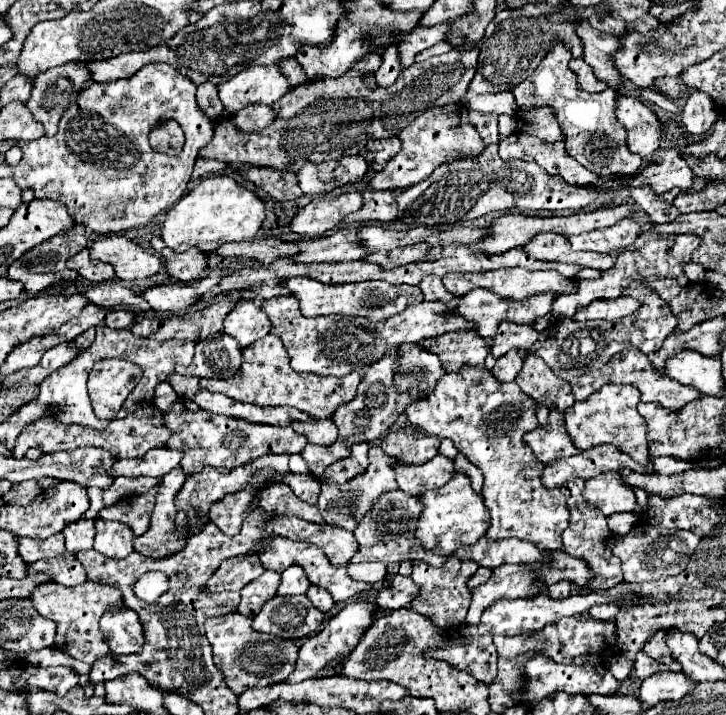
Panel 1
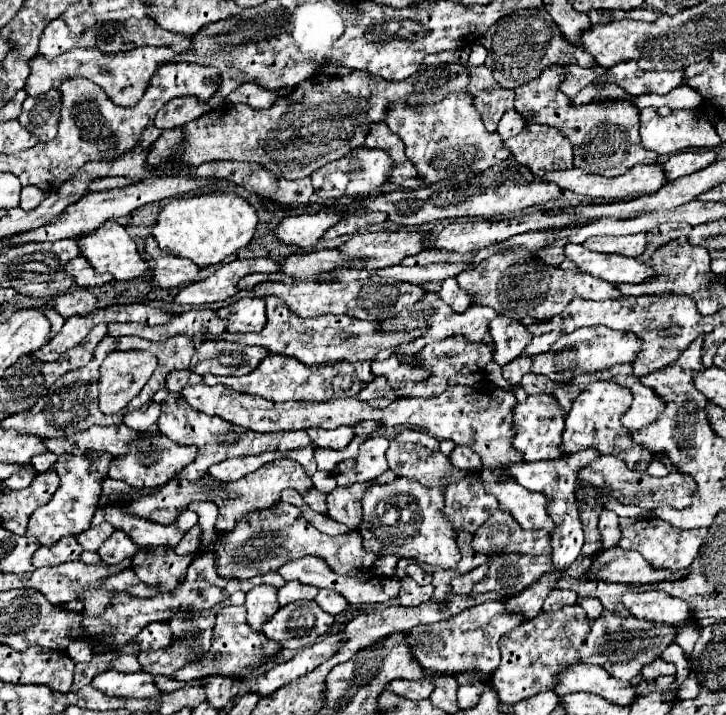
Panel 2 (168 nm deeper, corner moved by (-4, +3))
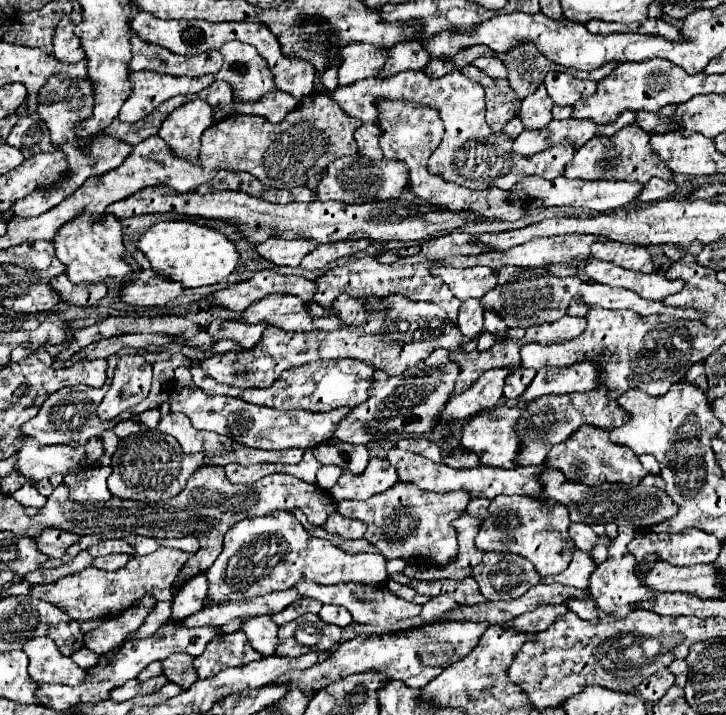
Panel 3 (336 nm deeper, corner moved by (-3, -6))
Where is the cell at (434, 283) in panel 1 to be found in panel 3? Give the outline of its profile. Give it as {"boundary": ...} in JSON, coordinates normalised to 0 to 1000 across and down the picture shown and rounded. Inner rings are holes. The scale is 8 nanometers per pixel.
{"boundary":[[[640,420],[629,439],[629,456],[643,473],[654,473],[665,464],[665,431],[660,420]]]}

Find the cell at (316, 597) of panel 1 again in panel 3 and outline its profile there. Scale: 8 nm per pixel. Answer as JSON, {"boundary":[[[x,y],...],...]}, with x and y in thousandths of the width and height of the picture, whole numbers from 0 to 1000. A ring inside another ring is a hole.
{"boundary":[[[445,848],[442,856],[439,856],[439,862],[442,862],[445,870],[461,873],[467,878],[472,878],[472,876],[478,876],[478,873],[486,870],[483,862],[481,862],[481,856],[475,850],[470,850],[470,848]]]}

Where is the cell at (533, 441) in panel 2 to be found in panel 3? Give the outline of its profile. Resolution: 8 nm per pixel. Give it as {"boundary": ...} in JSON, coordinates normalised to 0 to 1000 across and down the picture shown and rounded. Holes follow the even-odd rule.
{"boundary":[[[685,568],[682,573],[657,579],[654,585],[638,593],[638,607],[635,607],[638,627],[654,632],[660,643],[671,652],[712,655],[712,632],[718,632],[712,621],[712,593],[715,593],[718,576],[720,571],[715,568]]]}

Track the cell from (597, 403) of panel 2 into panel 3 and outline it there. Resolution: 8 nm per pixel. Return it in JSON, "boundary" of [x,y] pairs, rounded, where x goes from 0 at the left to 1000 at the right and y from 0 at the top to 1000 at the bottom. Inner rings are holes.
{"boundary":[[[803,593],[795,604],[789,604],[789,610],[784,610],[784,615],[778,615],[775,621],[767,621],[756,632],[751,652],[773,657],[781,666],[781,671],[795,671],[811,680],[833,677],[833,674],[861,674],[861,677],[877,680],[883,669],[891,663],[891,657],[880,646],[880,638],[869,627],[844,621],[839,615],[839,601],[817,599],[811,593]]]}

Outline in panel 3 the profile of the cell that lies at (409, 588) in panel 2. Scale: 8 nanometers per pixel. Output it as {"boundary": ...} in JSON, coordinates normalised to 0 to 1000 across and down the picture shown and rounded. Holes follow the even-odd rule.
{"boundary":[[[596,834],[591,842],[585,842],[580,848],[577,864],[583,870],[594,870],[599,864],[607,864],[610,859],[616,859],[624,850],[629,850],[629,842],[624,836],[618,836],[618,834]]]}

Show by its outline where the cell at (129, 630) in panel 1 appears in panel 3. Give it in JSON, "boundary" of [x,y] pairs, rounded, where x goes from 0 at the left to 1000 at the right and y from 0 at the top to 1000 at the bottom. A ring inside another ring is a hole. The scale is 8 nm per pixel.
{"boundary":[[[244,912],[244,915],[222,923],[222,929],[227,934],[227,945],[252,962],[260,962],[271,951],[271,943],[266,934],[266,917],[255,915],[255,912]]]}

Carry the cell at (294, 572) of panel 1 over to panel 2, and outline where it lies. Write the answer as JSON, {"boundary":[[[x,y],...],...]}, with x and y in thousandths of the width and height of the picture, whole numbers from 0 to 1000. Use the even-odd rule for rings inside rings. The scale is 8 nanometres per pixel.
{"boundary":[[[399,813],[399,815],[394,815],[394,821],[383,824],[383,843],[386,843],[386,849],[391,849],[391,846],[413,841],[413,838],[433,838],[435,829],[438,829],[435,821]]]}

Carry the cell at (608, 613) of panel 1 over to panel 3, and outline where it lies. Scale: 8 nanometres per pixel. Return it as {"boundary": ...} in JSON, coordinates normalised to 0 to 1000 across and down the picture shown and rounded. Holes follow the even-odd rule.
{"boundary":[[[781,839],[781,848],[803,867],[817,870],[825,864],[825,853],[822,853],[822,845],[817,845],[817,839]]]}

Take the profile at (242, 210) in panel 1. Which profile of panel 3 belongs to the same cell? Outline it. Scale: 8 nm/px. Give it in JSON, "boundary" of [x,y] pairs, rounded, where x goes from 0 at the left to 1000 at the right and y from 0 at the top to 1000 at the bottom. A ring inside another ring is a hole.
{"boundary":[[[230,308],[208,316],[191,336],[189,347],[202,355],[208,375],[236,392],[249,394],[255,403],[285,400],[307,394],[326,372],[332,355],[324,341],[302,322],[274,316],[258,308]]]}

